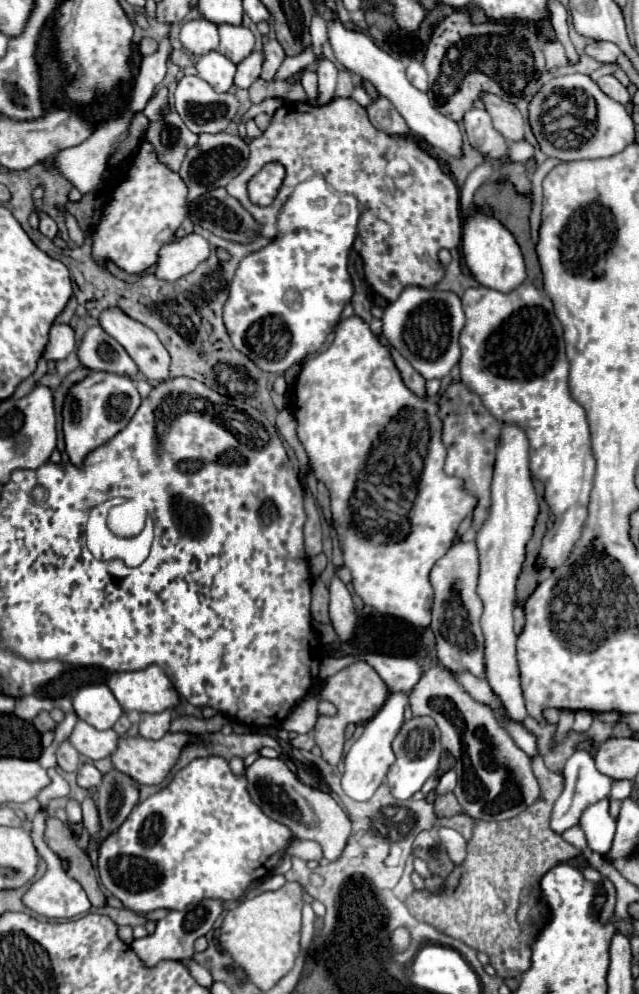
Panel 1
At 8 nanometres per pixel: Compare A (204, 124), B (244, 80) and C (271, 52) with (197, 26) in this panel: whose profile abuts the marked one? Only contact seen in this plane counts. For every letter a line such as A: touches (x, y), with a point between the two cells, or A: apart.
A: apart
B: apart
C: apart

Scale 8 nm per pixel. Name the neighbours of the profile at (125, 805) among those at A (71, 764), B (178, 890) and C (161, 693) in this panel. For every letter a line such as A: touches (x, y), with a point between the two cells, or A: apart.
A: apart
B: touches (125, 819)
C: apart

